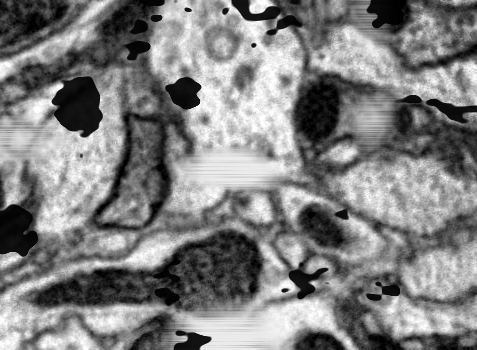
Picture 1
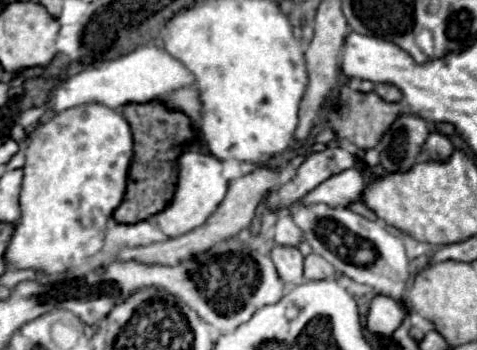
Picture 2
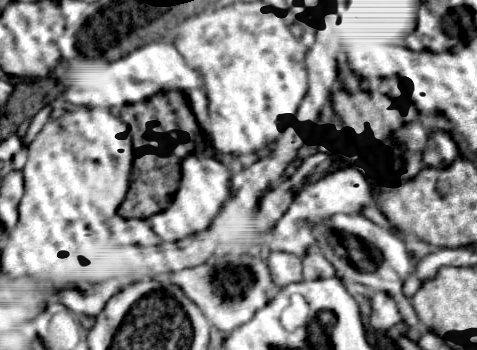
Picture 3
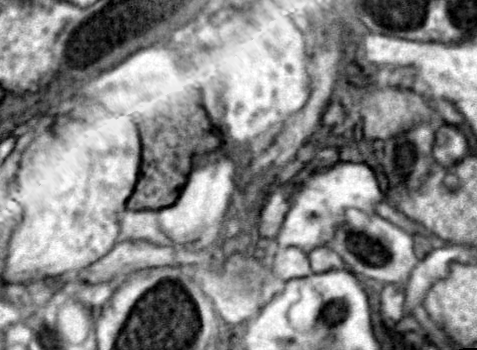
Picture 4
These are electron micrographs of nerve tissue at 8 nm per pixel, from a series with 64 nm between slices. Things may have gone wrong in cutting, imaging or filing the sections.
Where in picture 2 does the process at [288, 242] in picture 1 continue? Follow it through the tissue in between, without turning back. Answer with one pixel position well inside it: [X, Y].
[289, 261]

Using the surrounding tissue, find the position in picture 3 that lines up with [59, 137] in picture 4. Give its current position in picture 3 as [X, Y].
[66, 129]

